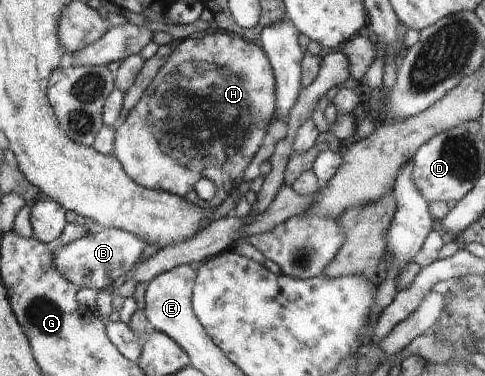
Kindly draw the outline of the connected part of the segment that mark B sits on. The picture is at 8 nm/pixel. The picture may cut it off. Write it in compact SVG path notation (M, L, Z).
M101 228L97 233L87 234L73 242L57 245L52 252L55 270L76 287L88 289L107 288L119 276L125 276L139 262L143 249L147 246L140 236L130 232L110 228Z

